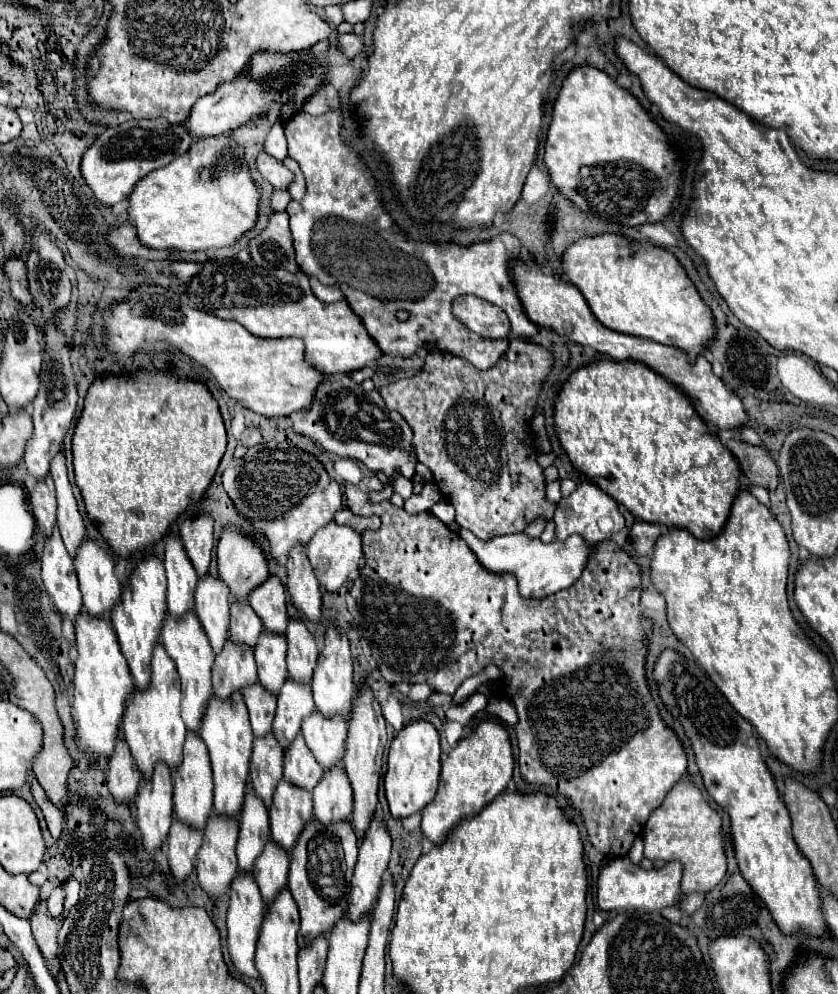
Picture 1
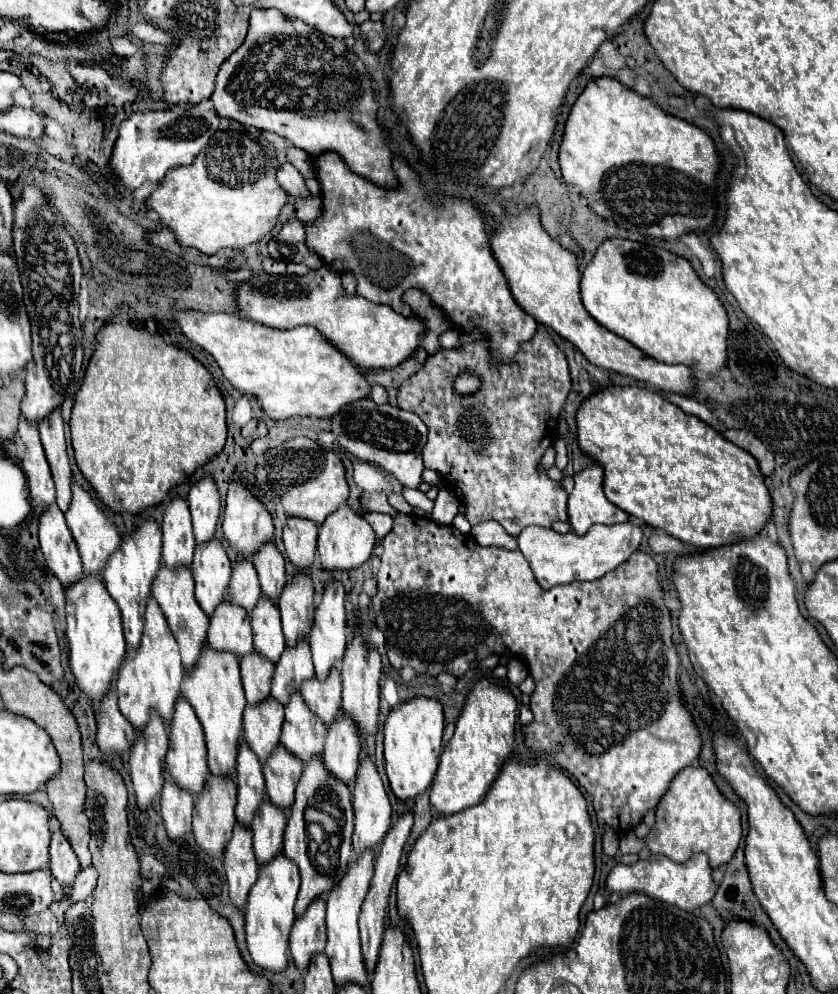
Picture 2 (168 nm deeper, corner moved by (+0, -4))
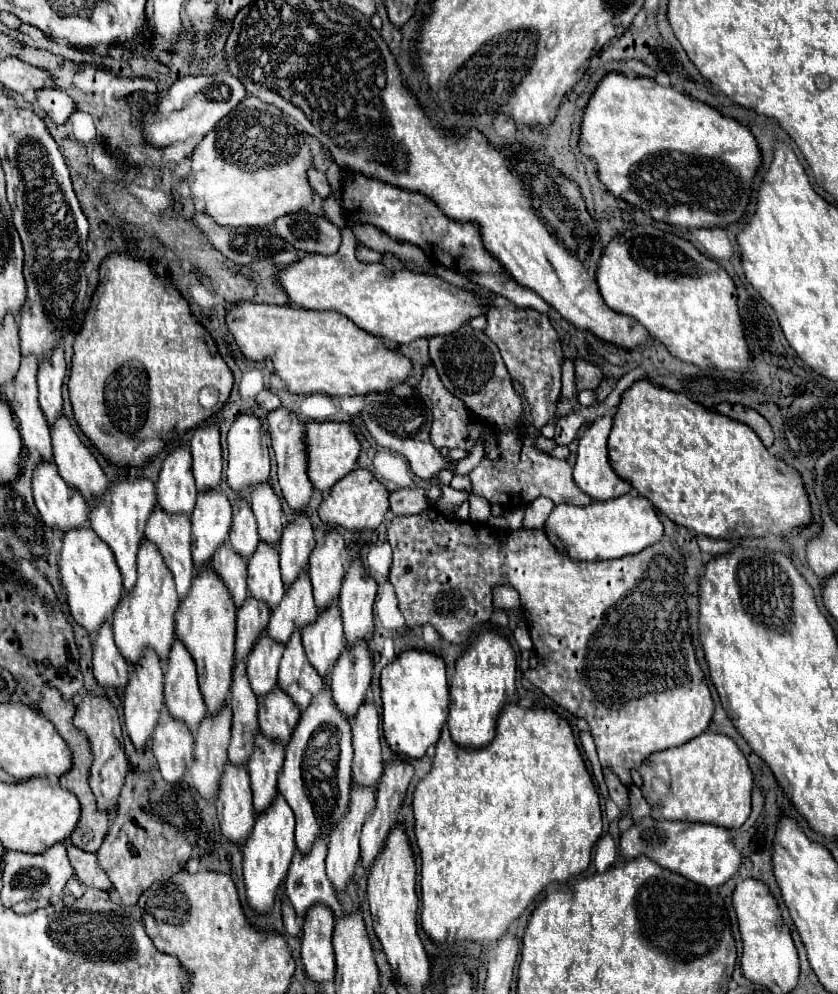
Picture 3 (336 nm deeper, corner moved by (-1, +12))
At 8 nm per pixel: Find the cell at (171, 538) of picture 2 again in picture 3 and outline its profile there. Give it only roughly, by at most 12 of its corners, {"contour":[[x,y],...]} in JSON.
{"contour":[[176,446],[156,484],[168,514],[192,514],[196,484],[188,446]]}

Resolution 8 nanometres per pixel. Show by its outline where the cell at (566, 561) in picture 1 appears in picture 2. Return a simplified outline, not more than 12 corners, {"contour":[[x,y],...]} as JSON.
{"contour":[[635,524],[587,534],[527,526],[517,544],[537,584],[595,580],[641,544]]}

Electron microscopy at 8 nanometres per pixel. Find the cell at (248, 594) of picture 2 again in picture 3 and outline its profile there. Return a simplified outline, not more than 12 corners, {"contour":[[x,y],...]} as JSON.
{"contour":[[246,498],[232,516],[228,542],[246,560],[258,544],[254,512]]}

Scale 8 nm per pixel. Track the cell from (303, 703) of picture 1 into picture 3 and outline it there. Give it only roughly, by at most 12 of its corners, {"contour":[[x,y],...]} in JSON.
{"contour":[[308,572],[270,612],[268,634],[286,644],[316,620]]}

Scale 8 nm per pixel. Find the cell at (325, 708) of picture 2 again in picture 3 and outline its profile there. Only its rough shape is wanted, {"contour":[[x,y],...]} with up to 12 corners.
{"contour":[[338,604],[304,628],[310,664],[328,676],[344,650]]}

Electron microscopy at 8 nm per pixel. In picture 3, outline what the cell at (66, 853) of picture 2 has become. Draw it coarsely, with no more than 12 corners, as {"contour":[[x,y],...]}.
{"contour":[[66,842],[76,878],[98,890],[112,890],[98,856]]}

